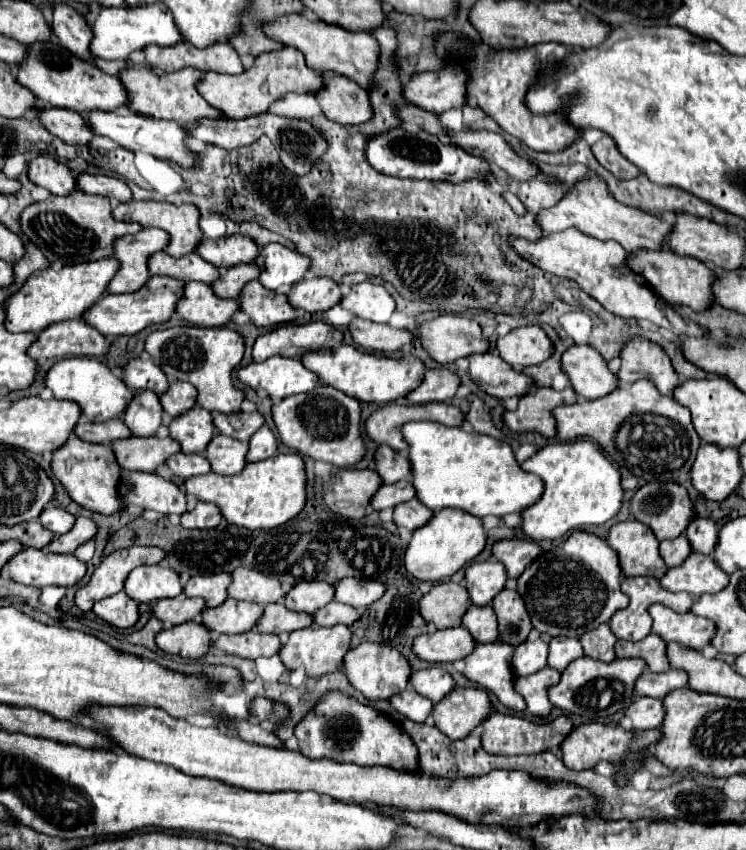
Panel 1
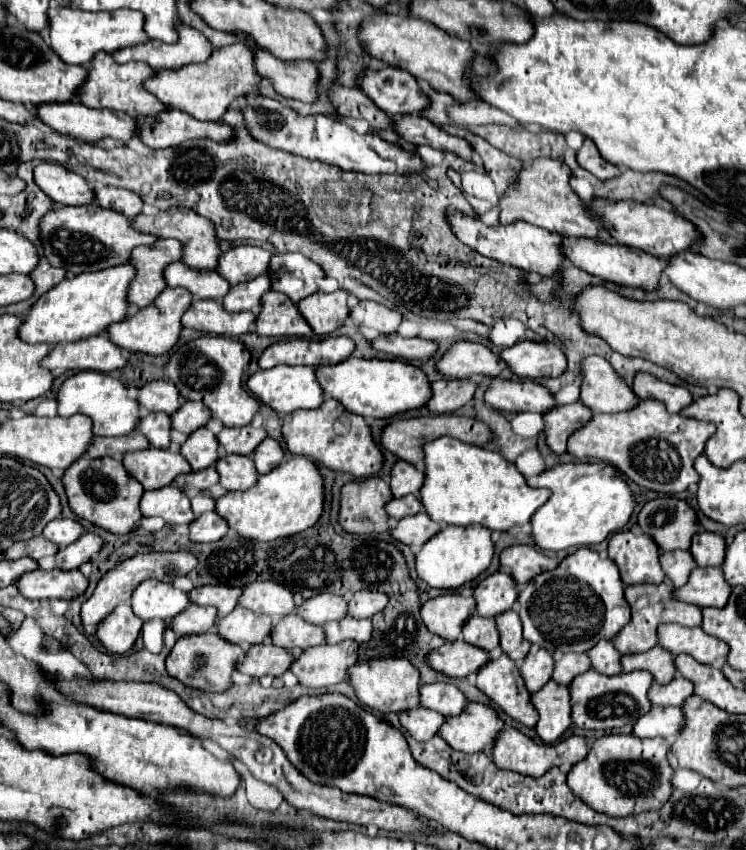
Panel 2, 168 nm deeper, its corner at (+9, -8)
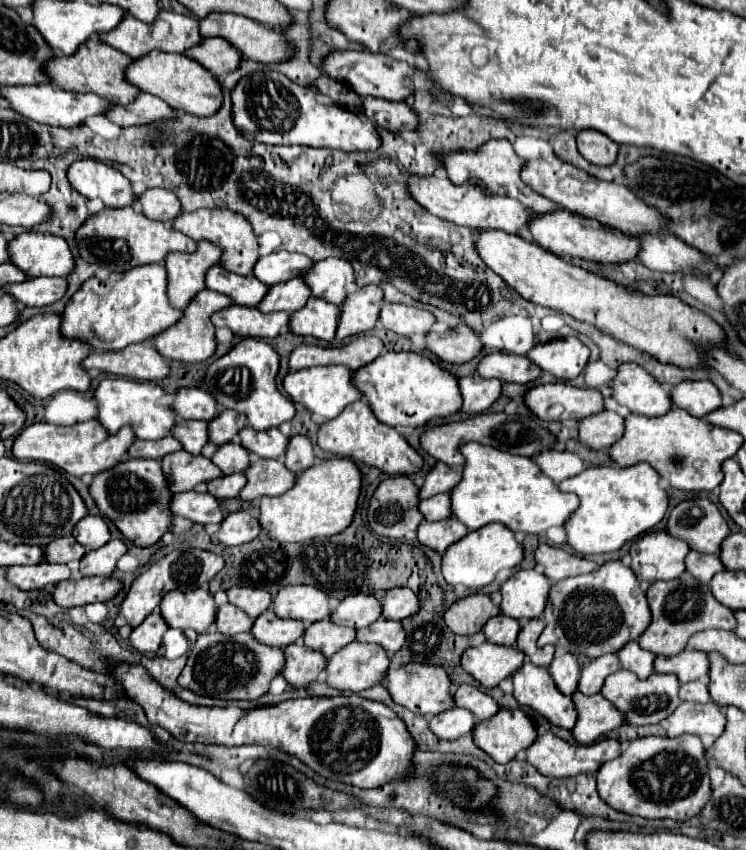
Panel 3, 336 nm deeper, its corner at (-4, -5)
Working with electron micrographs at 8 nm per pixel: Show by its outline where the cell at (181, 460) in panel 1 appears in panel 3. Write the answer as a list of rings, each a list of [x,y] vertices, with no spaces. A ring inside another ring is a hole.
[[[235,473],[235,475],[225,475],[217,481],[209,481],[207,489],[217,499],[235,499],[239,497],[239,491],[243,489],[245,483],[247,483],[247,477],[243,473]]]

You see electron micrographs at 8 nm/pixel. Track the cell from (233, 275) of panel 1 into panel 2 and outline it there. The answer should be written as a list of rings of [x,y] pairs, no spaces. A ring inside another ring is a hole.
[[[256,276],[254,280],[246,282],[246,284],[236,284],[230,288],[230,292],[222,298],[222,306],[228,312],[242,312],[242,310],[250,310],[250,312],[258,312],[260,310],[260,298],[264,292],[270,290],[270,276]]]

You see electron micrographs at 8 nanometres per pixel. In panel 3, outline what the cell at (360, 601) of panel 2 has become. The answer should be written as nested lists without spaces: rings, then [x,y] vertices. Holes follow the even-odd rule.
[[[393,587],[383,597],[383,617],[403,621],[421,609],[419,597],[409,587]]]

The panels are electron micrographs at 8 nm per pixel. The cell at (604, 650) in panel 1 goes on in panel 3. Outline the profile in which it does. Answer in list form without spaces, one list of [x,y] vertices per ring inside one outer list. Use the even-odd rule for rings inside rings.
[[[631,641],[629,645],[625,645],[619,653],[617,653],[621,667],[627,671],[633,671],[637,677],[647,679],[649,675],[655,673],[653,669],[653,661],[655,661],[655,653],[649,653],[645,649],[641,649],[635,641]]]

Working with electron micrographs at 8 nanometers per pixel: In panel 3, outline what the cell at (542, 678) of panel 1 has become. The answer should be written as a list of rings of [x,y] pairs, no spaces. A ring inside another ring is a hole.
[[[577,691],[571,697],[579,713],[579,721],[575,723],[571,733],[579,743],[589,745],[603,739],[609,731],[627,725],[623,713],[619,713],[619,709],[615,709],[615,705],[611,705],[601,693],[587,697]]]

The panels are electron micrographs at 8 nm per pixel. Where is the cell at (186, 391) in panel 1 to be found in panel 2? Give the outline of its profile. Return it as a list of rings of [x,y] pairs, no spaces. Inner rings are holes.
[[[186,400],[182,404],[182,408],[178,408],[178,412],[174,412],[174,416],[170,416],[170,420],[172,420],[172,432],[170,432],[172,446],[170,446],[170,450],[178,452],[180,450],[180,444],[196,428],[204,426],[210,420],[210,410],[204,404],[200,404],[200,402]]]

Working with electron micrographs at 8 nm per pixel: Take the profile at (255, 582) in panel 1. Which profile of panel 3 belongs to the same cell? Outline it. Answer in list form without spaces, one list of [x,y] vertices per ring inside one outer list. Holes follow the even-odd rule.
[[[289,585],[275,595],[273,611],[283,619],[301,619],[311,625],[331,615],[329,595],[313,585]]]

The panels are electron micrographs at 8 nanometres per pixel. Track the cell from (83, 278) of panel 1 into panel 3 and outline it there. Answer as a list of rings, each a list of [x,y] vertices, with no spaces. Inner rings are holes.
[[[163,263],[155,265],[139,265],[125,273],[113,273],[105,283],[97,277],[87,279],[81,289],[71,297],[63,313],[61,331],[67,337],[75,337],[87,341],[97,351],[119,351],[131,343],[143,343],[159,335],[163,329],[169,329],[183,317],[181,309],[175,309],[167,297],[167,271]]]

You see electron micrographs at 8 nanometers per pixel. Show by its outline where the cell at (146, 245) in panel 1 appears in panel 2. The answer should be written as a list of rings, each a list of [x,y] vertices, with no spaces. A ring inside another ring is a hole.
[[[158,240],[150,246],[138,246],[130,254],[128,264],[134,264],[136,274],[130,282],[130,302],[138,308],[150,304],[164,288],[162,270],[170,262],[178,262],[182,244],[178,240]]]

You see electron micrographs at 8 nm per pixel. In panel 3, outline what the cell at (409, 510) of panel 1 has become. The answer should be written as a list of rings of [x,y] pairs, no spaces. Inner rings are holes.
[[[449,517],[445,521],[437,521],[437,523],[429,523],[423,521],[417,529],[417,539],[421,545],[431,547],[437,553],[445,553],[455,541],[463,539],[467,535],[467,527],[457,519],[457,517]]]

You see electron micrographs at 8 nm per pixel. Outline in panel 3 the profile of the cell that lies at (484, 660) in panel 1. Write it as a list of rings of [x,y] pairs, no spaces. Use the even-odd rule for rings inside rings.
[[[525,661],[519,673],[511,675],[511,681],[515,685],[513,695],[519,705],[535,709],[557,727],[573,729],[577,721],[575,703],[569,695],[559,693],[547,669],[535,667],[531,661]]]

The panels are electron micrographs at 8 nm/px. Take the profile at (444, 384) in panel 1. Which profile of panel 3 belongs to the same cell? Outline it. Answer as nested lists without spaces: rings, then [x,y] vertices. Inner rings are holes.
[[[479,375],[459,379],[463,395],[463,413],[483,413],[501,397],[501,383],[497,379],[483,379]]]

